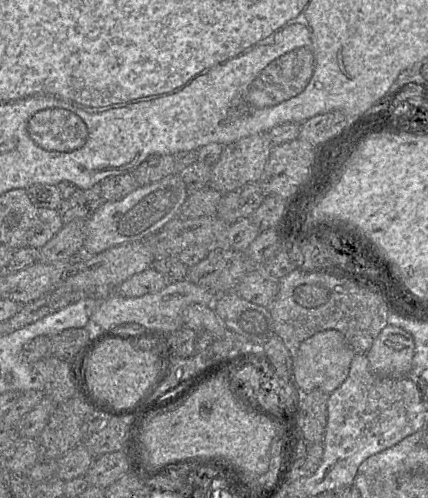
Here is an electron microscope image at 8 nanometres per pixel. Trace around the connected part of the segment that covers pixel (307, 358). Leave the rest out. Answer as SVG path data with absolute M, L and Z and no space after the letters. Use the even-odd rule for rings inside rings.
M320 331L300 344L292 360L293 383L301 394L312 391L331 394L346 380L355 355L339 331Z

